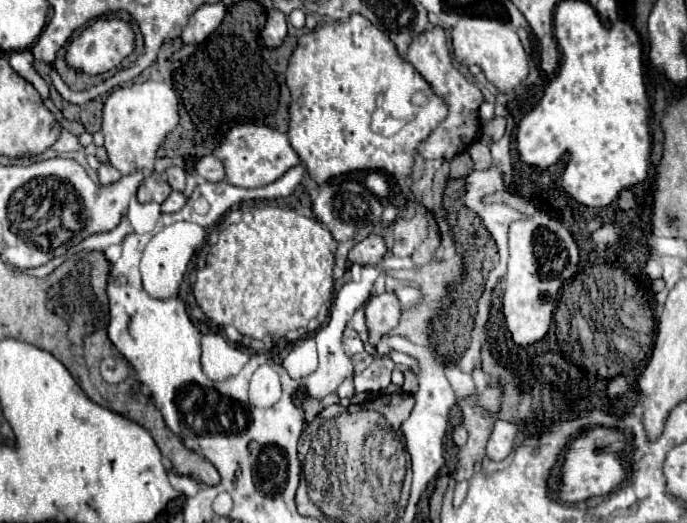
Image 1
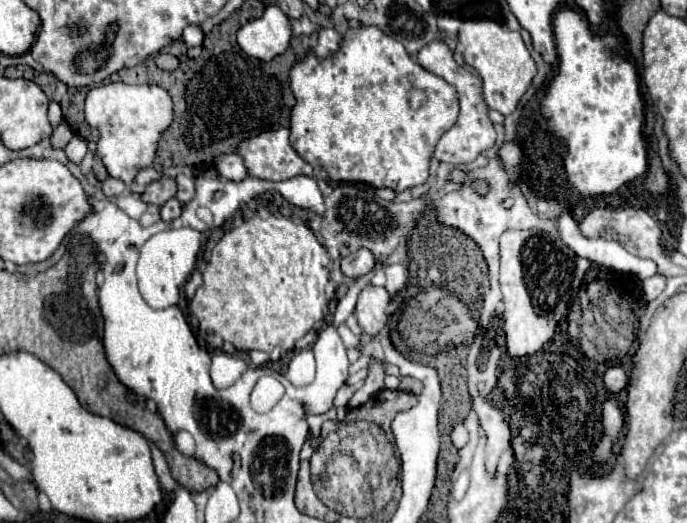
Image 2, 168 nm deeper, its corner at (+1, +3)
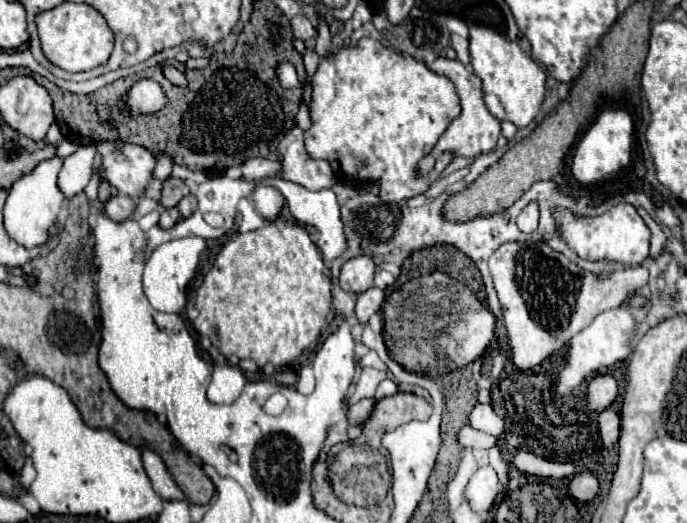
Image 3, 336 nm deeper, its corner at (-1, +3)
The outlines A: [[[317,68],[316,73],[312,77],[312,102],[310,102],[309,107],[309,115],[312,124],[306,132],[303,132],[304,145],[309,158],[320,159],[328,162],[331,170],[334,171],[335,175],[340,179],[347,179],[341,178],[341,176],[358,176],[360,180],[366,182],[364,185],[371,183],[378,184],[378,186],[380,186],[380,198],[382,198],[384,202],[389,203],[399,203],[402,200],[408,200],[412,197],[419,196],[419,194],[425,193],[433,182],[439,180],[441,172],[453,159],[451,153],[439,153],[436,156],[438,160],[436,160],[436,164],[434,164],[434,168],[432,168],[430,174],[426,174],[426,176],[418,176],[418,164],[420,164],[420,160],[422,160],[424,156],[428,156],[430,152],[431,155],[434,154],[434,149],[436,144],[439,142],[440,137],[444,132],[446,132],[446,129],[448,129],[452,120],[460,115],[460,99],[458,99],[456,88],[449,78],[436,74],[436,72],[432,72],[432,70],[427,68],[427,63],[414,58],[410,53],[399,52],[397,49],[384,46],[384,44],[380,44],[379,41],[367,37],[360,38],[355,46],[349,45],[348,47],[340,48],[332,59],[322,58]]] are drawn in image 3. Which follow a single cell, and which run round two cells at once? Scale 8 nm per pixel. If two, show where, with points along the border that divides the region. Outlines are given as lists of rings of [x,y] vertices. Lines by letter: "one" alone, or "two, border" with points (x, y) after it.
A: one

